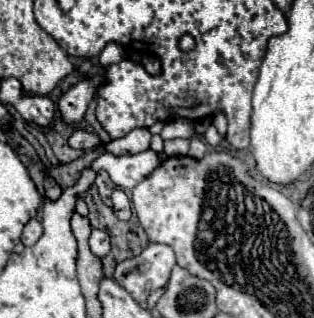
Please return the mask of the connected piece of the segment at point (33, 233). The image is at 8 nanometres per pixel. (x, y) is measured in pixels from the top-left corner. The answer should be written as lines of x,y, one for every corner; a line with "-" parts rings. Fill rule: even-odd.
29,220
27,224
25,224
25,228
23,228
23,236
21,236
21,242
25,244
25,246
33,246
39,238
43,236
43,226
41,226
41,222
39,220

